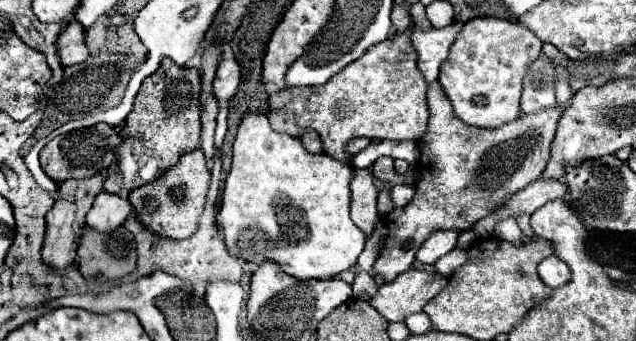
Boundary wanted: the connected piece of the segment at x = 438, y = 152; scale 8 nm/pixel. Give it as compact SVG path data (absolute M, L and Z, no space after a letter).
M439 81L431 83L431 87L427 91L427 105L429 105L429 125L427 125L425 135L417 141L417 147L421 151L417 165L423 165L423 167L417 167L417 171L421 175L415 181L415 197L405 207L393 209L389 215L385 215L389 237L387 237L385 249L381 251L381 255L373 267L373 273L383 275L385 281L391 281L399 273L411 269L411 265L415 261L415 253L431 237L433 231L439 231L439 229L467 231L479 219L489 215L489 211L495 209L495 203L501 205L509 195L513 195L513 193L521 191L523 187L527 187L529 183L537 181L549 159L549 145L555 137L557 121L563 115L561 107L551 107L551 109L543 109L539 113L527 113L527 115L519 117L517 121L505 123L503 127L497 127L497 129L467 127L459 119L455 119L455 113L451 111L451 103L443 95Z

